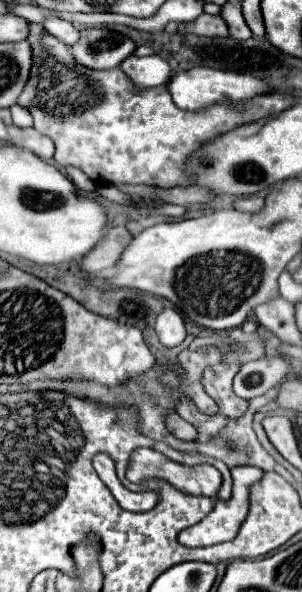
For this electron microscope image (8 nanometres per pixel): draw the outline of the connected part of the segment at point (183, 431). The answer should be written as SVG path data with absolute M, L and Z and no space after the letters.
M170 414L166 418L166 424L168 424L168 430L182 440L196 440L196 436L198 436L196 428L192 424L188 424L186 420L182 420L178 414Z

